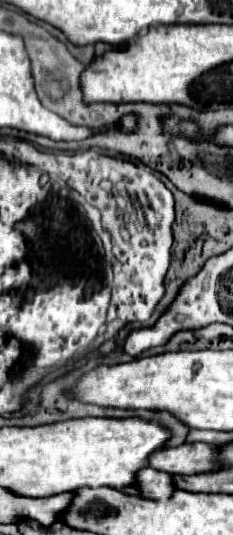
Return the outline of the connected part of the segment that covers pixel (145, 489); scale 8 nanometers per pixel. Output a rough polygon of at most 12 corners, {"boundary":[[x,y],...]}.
{"boundary":[[153,468],[137,472],[139,496],[169,498],[171,474]]}

